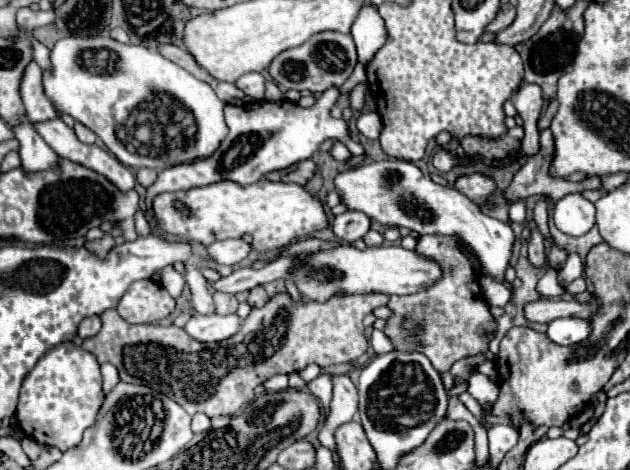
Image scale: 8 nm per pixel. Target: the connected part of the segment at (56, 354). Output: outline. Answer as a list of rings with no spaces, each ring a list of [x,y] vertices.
[[[72,341],[60,343],[52,347],[38,363],[36,367],[24,377],[24,383],[20,387],[20,401],[18,401],[18,427],[38,443],[58,447],[60,451],[66,451],[70,447],[76,447],[82,441],[82,433],[96,421],[96,413],[104,401],[102,391],[102,377],[100,377],[100,365],[96,357],[82,347],[74,345]]]

